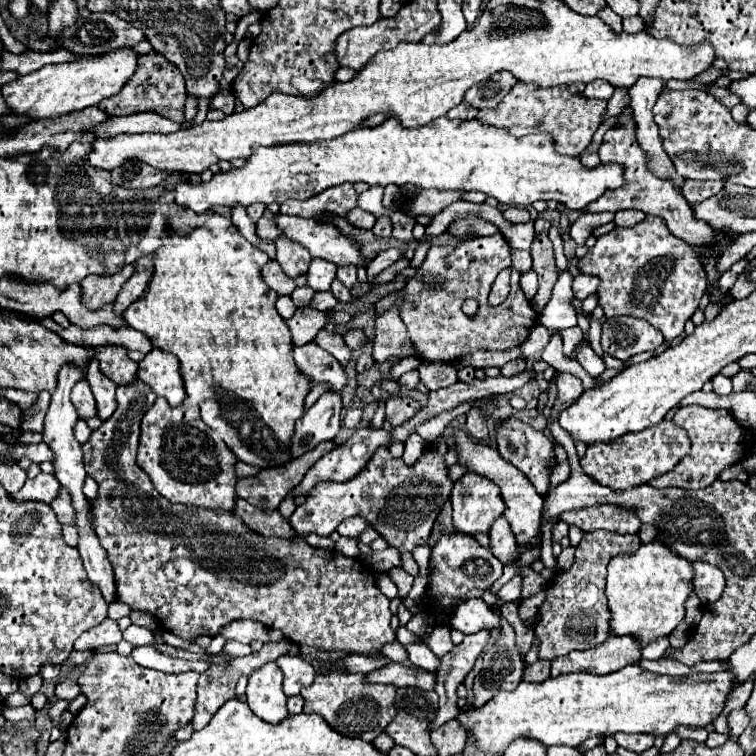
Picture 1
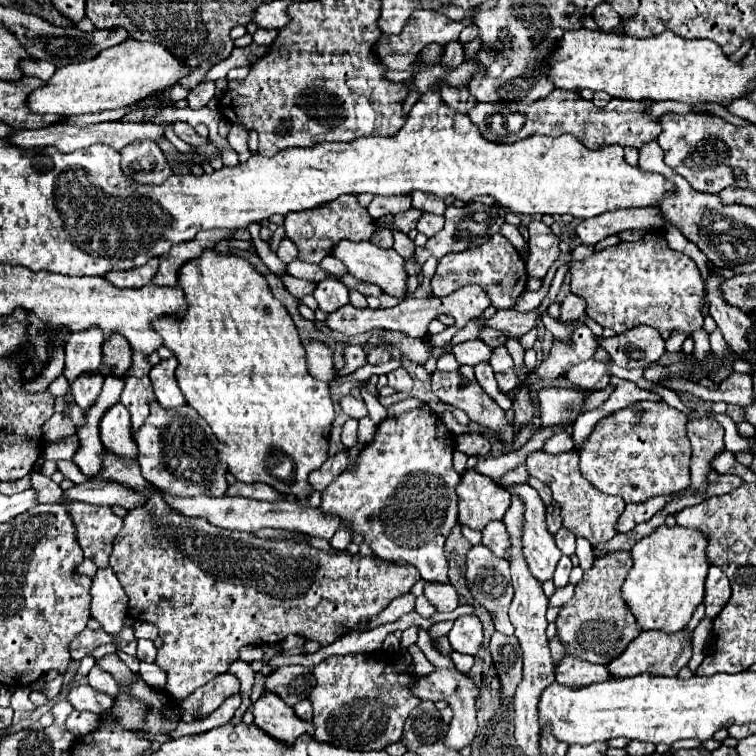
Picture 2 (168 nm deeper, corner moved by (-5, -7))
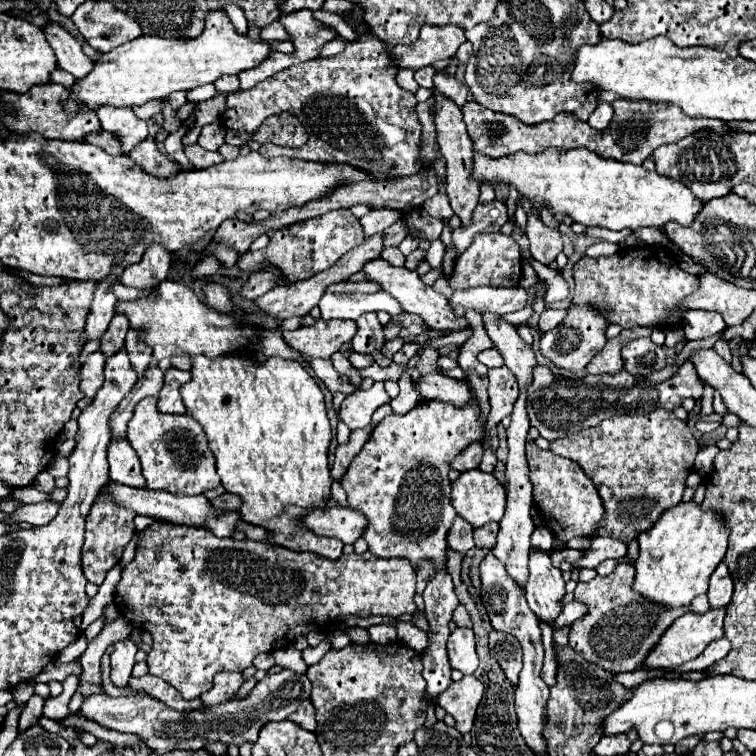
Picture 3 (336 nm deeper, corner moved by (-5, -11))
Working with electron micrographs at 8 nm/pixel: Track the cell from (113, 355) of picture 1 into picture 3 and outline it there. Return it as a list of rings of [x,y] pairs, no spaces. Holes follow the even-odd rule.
[[[119,312],[113,316],[107,332],[103,334],[101,338],[101,352],[105,358],[111,358],[113,354],[117,354],[123,344],[125,344],[125,334],[129,330],[129,324],[127,324],[127,316],[119,316]]]

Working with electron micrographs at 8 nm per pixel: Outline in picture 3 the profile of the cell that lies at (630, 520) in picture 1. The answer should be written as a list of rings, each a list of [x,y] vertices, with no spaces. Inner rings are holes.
[[[529,442],[527,464],[529,464],[531,484],[533,484],[535,506],[541,510],[541,514],[545,514],[547,528],[563,542],[575,536],[591,538],[597,530],[597,524],[605,516],[605,508],[597,490],[593,488],[593,482],[581,472],[577,462],[563,456],[555,456],[549,450],[541,450],[535,442]]]

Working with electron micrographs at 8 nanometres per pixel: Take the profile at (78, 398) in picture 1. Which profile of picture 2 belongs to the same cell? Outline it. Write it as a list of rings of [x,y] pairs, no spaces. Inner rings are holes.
[[[99,372],[93,374],[83,374],[79,376],[73,386],[71,386],[71,394],[75,398],[75,404],[81,410],[87,410],[95,404],[99,392],[101,392],[101,384],[103,384],[103,376]]]

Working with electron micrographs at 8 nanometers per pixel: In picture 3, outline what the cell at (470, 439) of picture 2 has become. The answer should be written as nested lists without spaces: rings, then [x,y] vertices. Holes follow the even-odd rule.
[[[481,442],[469,444],[463,452],[459,452],[459,456],[455,456],[455,460],[451,462],[451,468],[457,470],[457,472],[467,472],[467,470],[473,470],[473,468],[479,468],[481,456],[483,456]]]

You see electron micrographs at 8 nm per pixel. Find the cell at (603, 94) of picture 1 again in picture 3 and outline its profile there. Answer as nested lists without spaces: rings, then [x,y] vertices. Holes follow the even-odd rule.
[[[603,102],[603,104],[599,104],[599,108],[591,114],[589,124],[591,124],[591,128],[595,128],[595,130],[603,130],[603,128],[607,128],[607,124],[611,122],[611,116],[613,116],[613,106],[611,106],[609,102]]]

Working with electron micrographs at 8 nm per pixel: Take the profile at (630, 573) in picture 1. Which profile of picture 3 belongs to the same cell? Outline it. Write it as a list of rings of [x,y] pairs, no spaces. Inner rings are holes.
[[[693,500],[681,502],[675,508],[669,508],[667,512],[663,512],[663,516],[657,520],[657,524],[649,532],[643,532],[639,536],[639,558],[635,560],[637,574],[635,574],[635,582],[633,582],[635,592],[639,592],[645,598],[659,602],[663,606],[671,606],[671,608],[691,604],[691,600],[695,596],[707,592],[713,570],[725,558],[727,538],[729,538],[729,528],[715,510],[703,510]]]

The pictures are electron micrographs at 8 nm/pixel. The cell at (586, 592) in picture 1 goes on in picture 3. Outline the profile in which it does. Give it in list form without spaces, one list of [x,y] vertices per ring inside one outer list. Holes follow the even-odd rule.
[[[617,564],[609,576],[595,576],[587,584],[579,582],[575,588],[575,600],[585,602],[589,606],[589,614],[573,624],[569,646],[575,652],[581,652],[585,660],[599,664],[613,674],[641,668],[647,652],[651,652],[659,642],[659,636],[663,636],[679,616],[689,612],[689,608],[659,608],[659,604],[643,600],[643,596],[631,588],[633,578],[633,564]]]

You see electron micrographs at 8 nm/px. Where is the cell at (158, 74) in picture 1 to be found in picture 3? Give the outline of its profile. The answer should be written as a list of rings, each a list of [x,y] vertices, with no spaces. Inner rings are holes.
[[[193,144],[193,146],[187,146],[185,148],[185,156],[189,158],[189,162],[195,166],[195,168],[207,168],[207,166],[213,166],[213,164],[219,164],[223,158],[219,152],[209,152],[205,148],[201,148],[199,144]]]

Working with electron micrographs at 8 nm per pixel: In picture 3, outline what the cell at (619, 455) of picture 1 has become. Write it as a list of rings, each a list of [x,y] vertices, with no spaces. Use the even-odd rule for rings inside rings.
[[[657,408],[647,416],[625,414],[603,420],[595,428],[551,442],[549,450],[575,460],[593,480],[605,504],[605,518],[595,536],[625,540],[629,546],[641,532],[651,530],[665,510],[681,502],[685,478],[693,470],[699,444],[687,422],[677,420],[665,408]]]

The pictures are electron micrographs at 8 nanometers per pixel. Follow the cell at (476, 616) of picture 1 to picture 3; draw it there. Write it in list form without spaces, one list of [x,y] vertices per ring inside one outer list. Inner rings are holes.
[[[457,628],[451,632],[447,640],[447,654],[453,670],[463,674],[473,674],[477,670],[477,652],[475,652],[475,636],[469,628]]]

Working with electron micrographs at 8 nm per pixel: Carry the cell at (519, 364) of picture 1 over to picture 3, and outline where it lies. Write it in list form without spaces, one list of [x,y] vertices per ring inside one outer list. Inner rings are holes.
[[[507,366],[489,370],[489,404],[491,412],[487,418],[487,428],[497,426],[505,416],[511,416],[513,404],[519,398],[519,386],[515,376],[507,372]]]

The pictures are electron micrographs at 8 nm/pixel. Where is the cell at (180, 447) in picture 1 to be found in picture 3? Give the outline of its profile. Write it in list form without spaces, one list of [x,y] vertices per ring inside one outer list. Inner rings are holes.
[[[155,396],[143,398],[135,406],[127,430],[127,440],[141,460],[147,488],[165,490],[171,494],[195,496],[221,484],[215,472],[215,458],[207,446],[203,428],[189,414],[181,414],[181,416],[161,414],[157,410]]]

